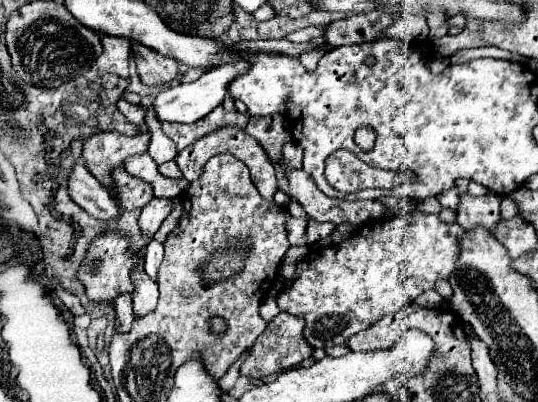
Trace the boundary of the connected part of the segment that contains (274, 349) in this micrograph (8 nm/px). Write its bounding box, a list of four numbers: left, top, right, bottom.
[241,311,313,379]

